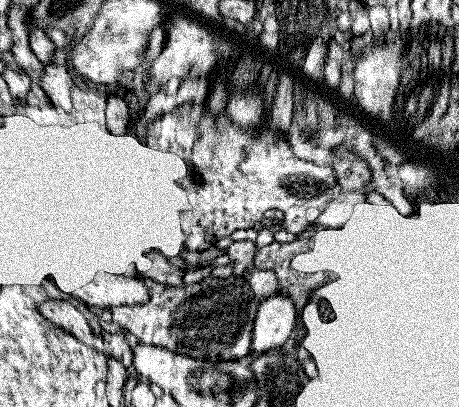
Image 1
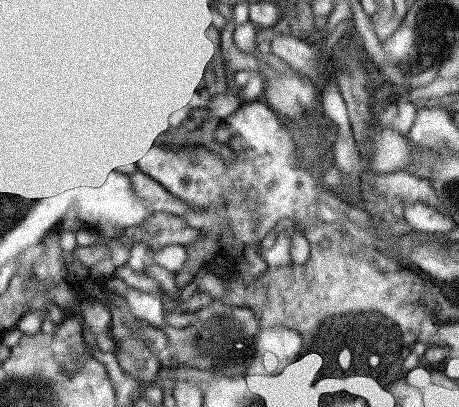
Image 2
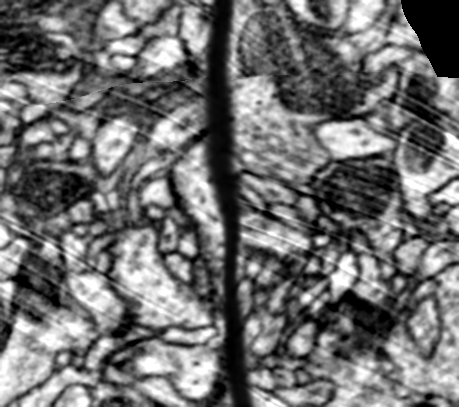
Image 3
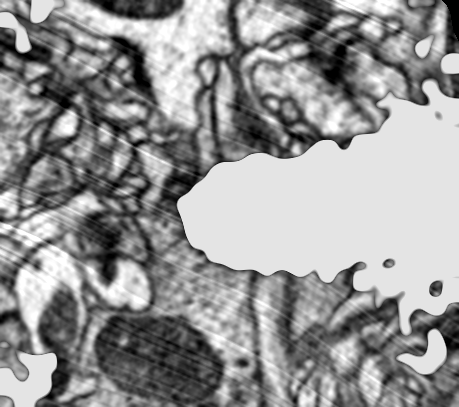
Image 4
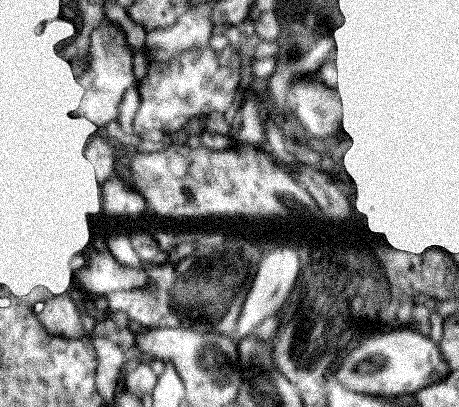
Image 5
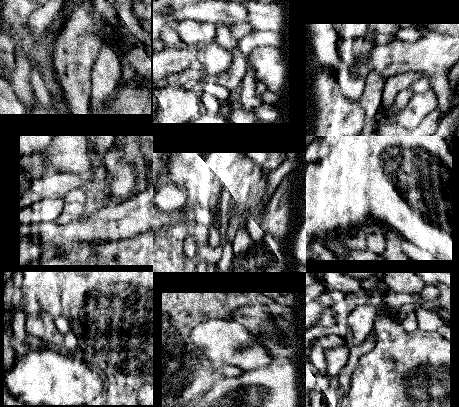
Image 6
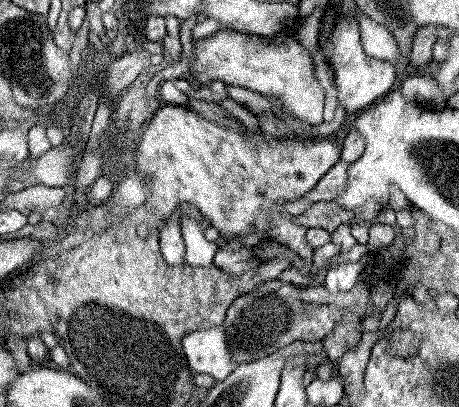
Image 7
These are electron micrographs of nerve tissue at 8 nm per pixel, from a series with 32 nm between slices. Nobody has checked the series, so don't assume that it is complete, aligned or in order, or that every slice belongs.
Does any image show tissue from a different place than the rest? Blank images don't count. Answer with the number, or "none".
none

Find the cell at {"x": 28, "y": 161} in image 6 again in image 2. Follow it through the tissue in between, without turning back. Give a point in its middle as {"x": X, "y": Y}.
{"x": 422, "y": 161}

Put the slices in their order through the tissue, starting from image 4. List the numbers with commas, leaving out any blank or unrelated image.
4, 6, 2, 7, 3, 5, 1

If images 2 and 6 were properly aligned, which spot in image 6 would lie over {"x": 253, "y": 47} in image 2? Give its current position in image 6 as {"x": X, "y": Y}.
{"x": 209, "y": 65}

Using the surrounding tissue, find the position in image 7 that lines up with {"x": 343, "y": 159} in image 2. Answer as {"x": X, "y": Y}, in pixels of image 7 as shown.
{"x": 93, "y": 171}

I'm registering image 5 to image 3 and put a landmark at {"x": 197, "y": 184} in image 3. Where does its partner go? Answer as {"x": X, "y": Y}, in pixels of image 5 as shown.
{"x": 254, "y": 170}

